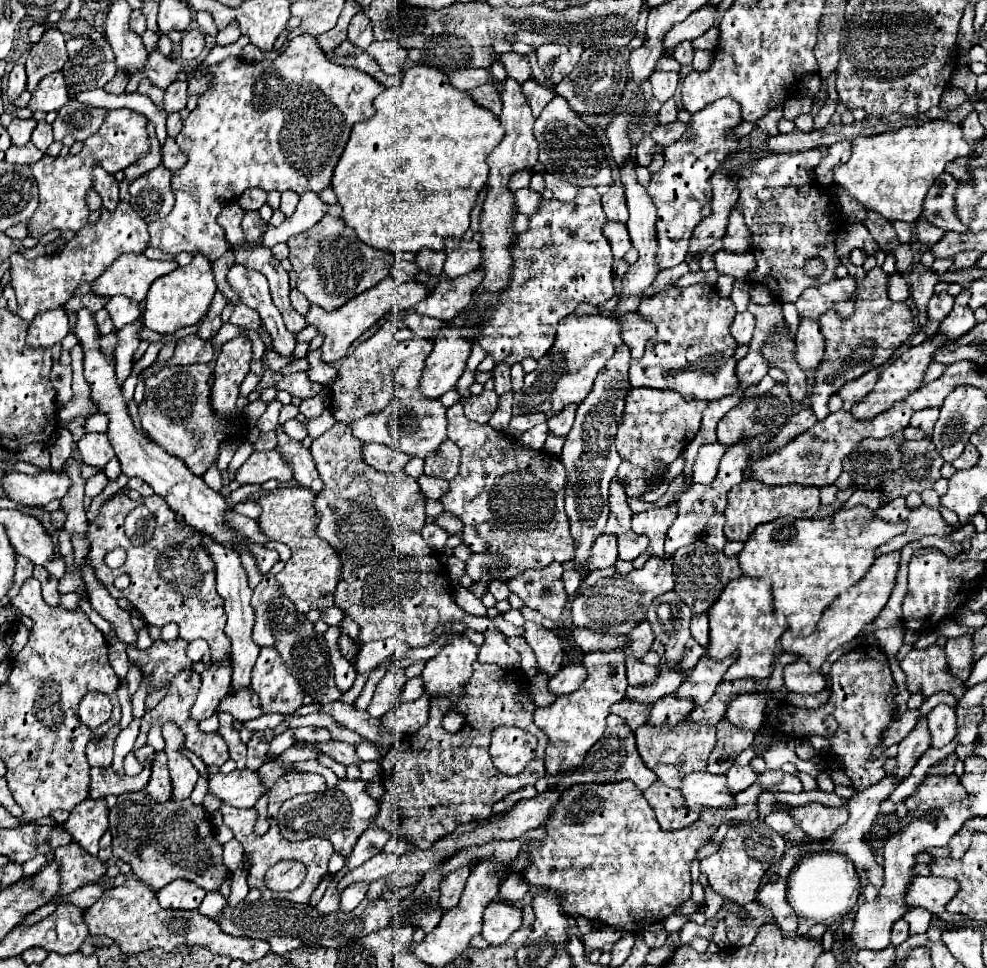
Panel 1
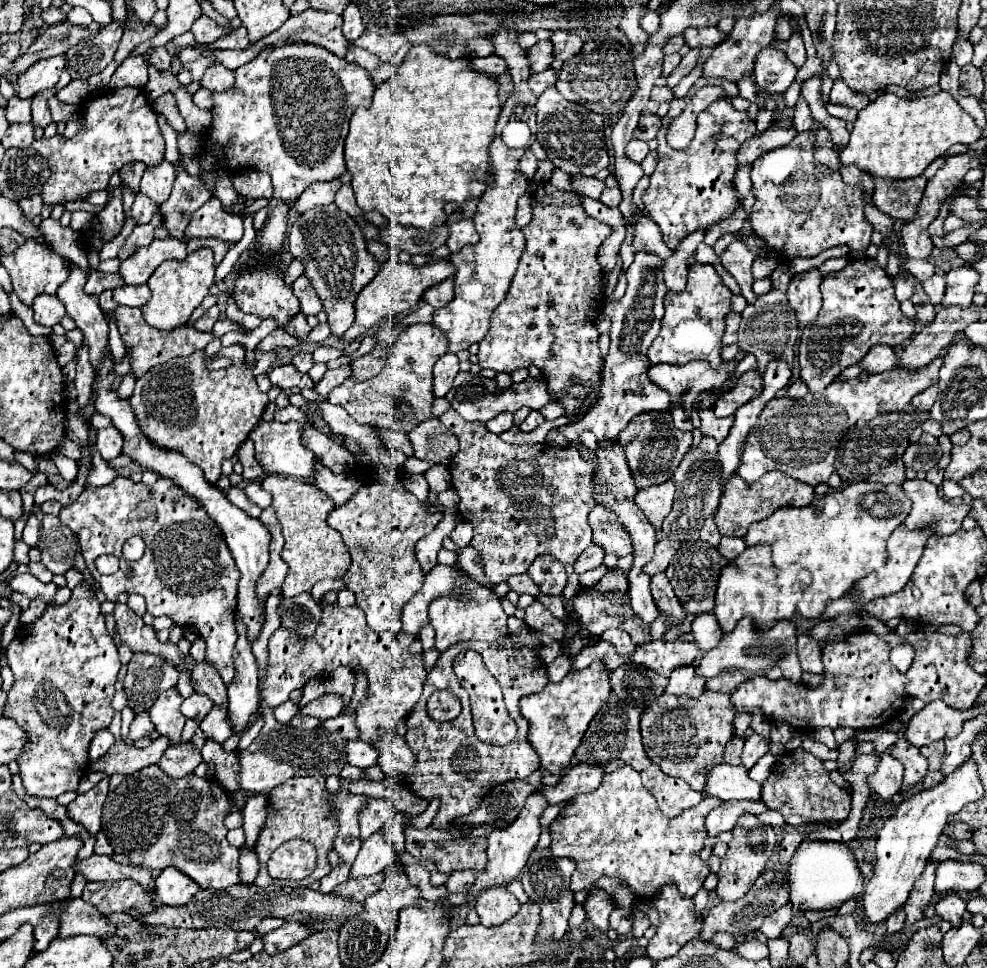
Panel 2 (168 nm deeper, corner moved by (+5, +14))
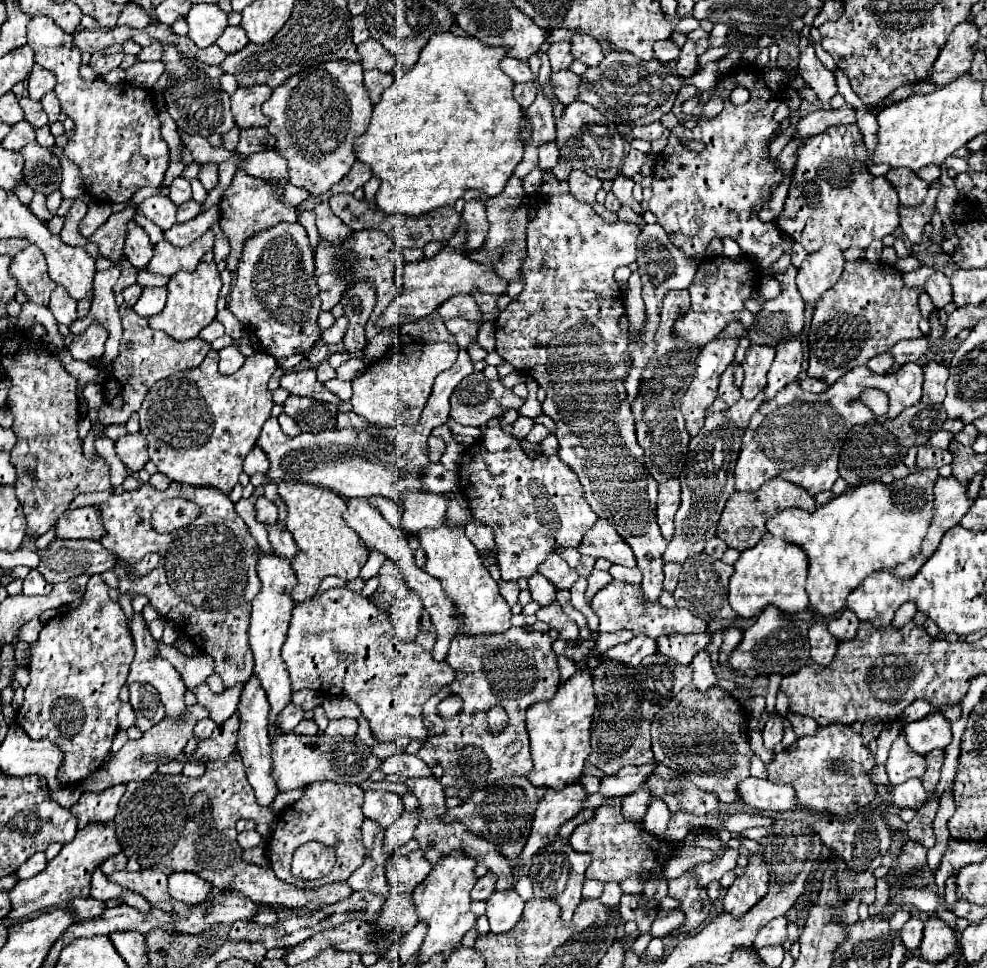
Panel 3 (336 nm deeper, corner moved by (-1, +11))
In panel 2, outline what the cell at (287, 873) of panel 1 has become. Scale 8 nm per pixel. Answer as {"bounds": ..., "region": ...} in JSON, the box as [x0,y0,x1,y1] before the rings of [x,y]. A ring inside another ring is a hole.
{"bounds":[268,839,316,879],"region":[[[290,839],[272,853],[268,873],[274,879],[304,879],[316,867],[316,847],[304,839]]]}

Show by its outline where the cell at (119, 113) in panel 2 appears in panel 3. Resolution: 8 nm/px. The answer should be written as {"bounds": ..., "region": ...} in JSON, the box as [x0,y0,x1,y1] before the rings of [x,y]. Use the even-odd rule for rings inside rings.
{"bounds":[28,16,170,202],"region":[[[34,16],[28,24],[28,44],[34,50],[34,62],[54,72],[58,80],[54,92],[62,110],[76,122],[74,136],[62,152],[80,170],[84,190],[98,200],[126,202],[138,188],[160,186],[168,168],[170,150],[160,134],[152,94],[130,82],[110,86],[104,80],[82,80],[78,74],[80,50],[70,42],[72,36],[62,32],[46,16]]]}

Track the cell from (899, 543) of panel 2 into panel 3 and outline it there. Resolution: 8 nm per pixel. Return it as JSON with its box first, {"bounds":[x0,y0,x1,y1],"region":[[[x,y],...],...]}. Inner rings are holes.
{"bounds":[894,476,970,578],"region":[[[952,476],[940,478],[934,486],[934,518],[922,542],[922,552],[914,556],[910,562],[894,568],[894,574],[898,574],[898,578],[916,576],[916,572],[938,548],[942,536],[960,522],[960,518],[968,512],[968,508],[970,508],[970,502],[966,496],[966,486]]]}

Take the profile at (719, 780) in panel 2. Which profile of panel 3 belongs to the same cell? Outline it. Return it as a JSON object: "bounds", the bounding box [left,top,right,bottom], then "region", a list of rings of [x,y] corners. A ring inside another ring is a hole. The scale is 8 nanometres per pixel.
{"bounds":[738,778,796,812],"region":[[[746,778],[738,782],[738,802],[764,812],[796,810],[796,796],[788,784],[774,784],[762,778]]]}

